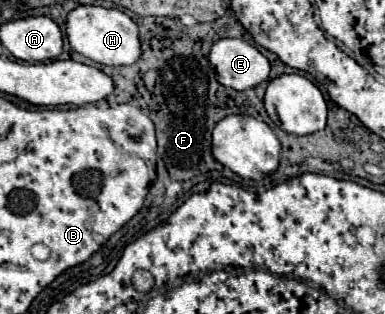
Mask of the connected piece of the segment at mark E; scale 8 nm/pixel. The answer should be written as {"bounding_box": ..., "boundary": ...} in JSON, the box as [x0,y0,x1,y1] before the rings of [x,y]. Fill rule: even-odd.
{"bounding_box":[210,38,270,90],"boundary":[[[238,38],[216,40],[210,48],[210,64],[216,70],[218,82],[234,90],[256,88],[270,74],[268,58]]]}

